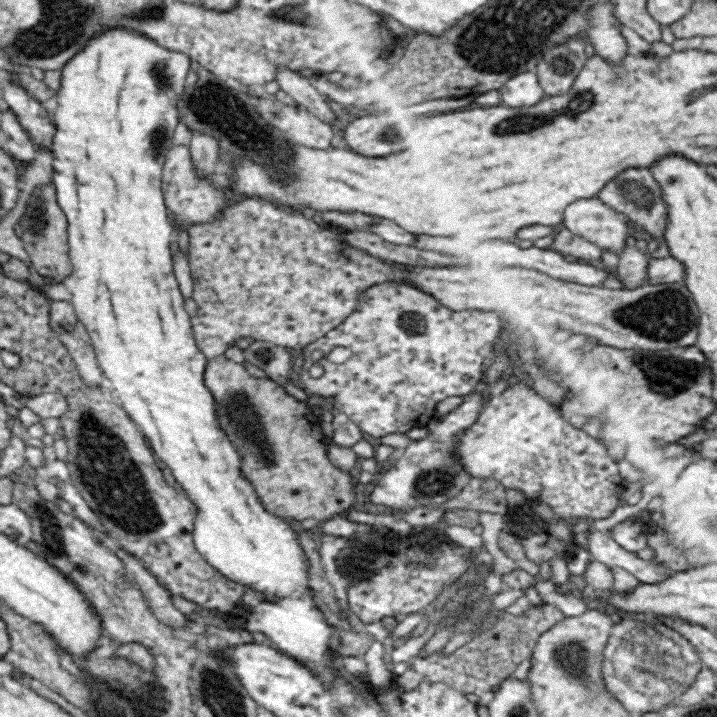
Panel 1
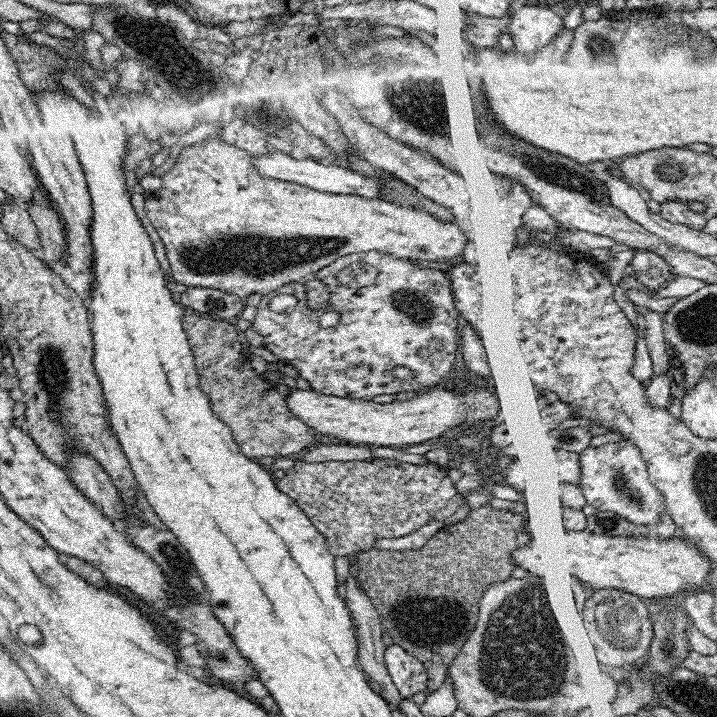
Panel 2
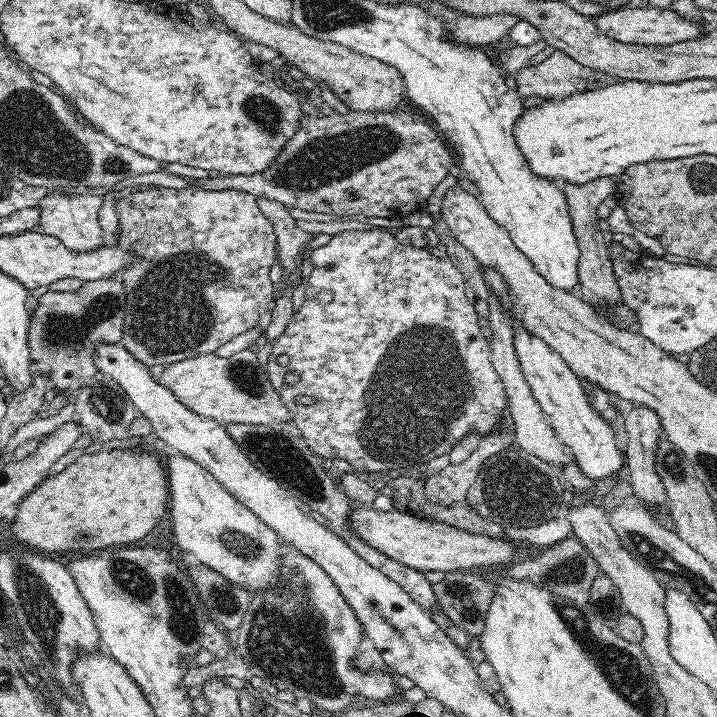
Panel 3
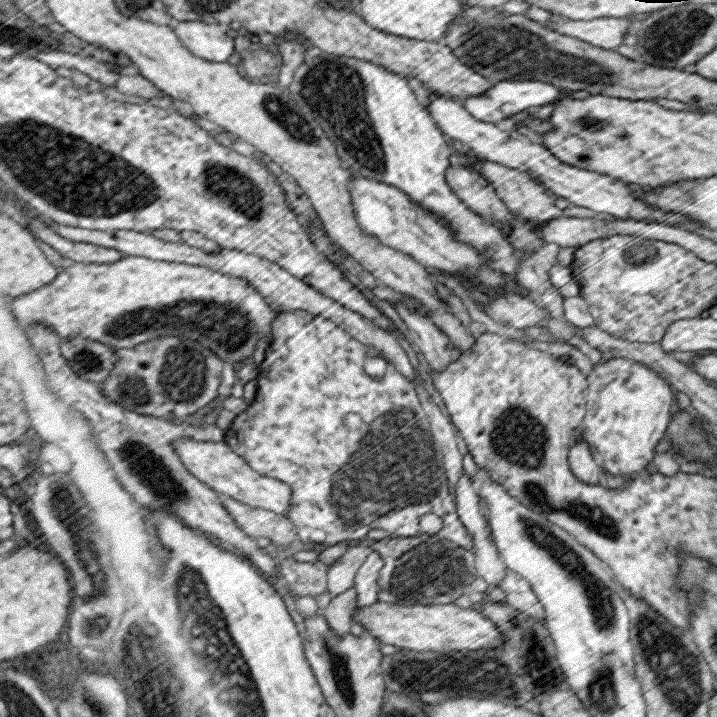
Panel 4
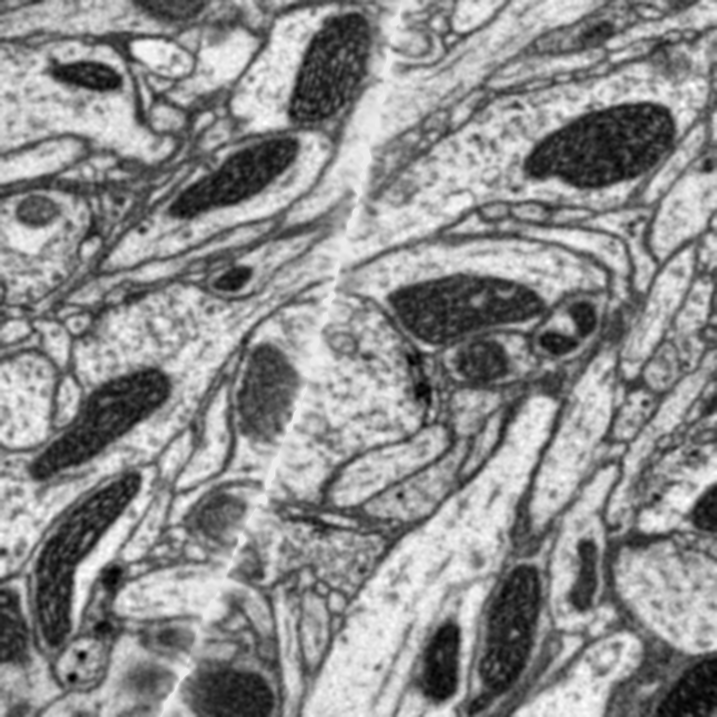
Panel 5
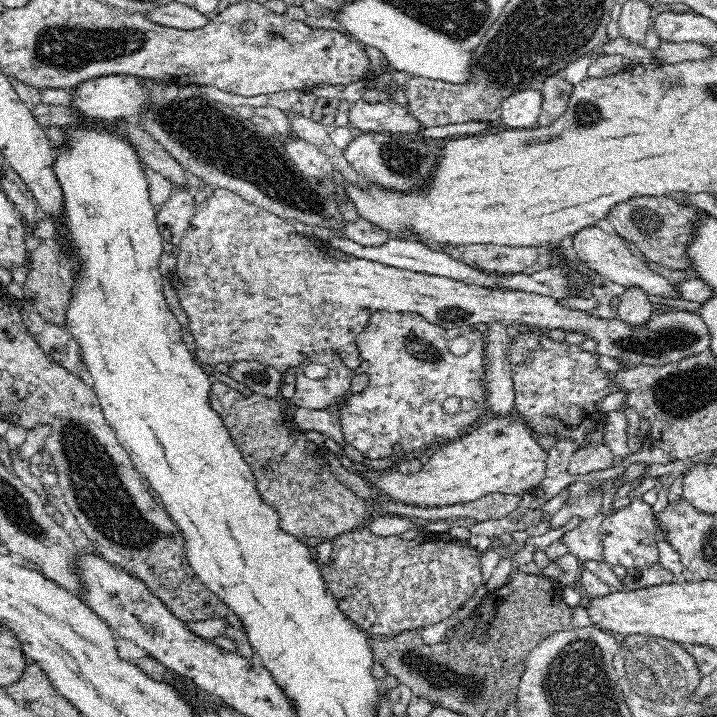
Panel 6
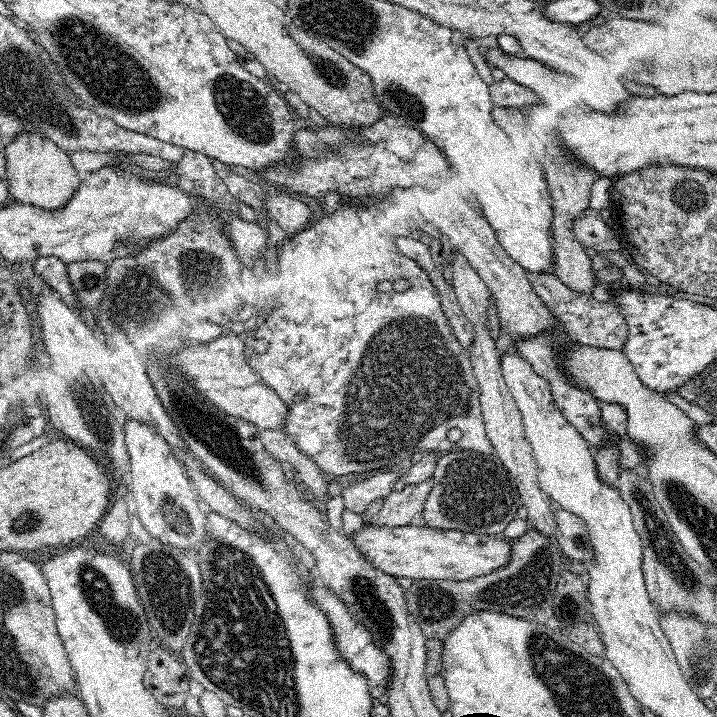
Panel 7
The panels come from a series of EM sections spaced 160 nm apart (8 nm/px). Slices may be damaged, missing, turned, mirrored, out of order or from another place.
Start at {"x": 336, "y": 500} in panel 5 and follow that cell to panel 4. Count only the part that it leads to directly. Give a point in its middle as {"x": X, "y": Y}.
{"x": 218, "y": 466}

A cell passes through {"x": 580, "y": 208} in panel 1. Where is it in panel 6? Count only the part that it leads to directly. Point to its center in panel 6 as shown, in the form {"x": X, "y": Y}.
{"x": 607, "y": 254}

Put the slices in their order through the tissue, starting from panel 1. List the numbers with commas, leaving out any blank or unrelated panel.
1, 6, 2, 5, 4, 7, 3

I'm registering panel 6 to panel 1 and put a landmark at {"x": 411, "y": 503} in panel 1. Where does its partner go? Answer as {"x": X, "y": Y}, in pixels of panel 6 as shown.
{"x": 411, "y": 518}

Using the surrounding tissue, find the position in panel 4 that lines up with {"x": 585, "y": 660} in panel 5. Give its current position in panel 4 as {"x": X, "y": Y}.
{"x": 77, "y": 688}

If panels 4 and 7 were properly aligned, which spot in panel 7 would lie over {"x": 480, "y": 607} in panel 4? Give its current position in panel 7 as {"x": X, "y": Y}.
{"x": 519, "y": 531}

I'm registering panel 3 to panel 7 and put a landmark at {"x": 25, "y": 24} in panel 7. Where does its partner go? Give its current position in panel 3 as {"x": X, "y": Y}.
{"x": 27, "y": 72}

